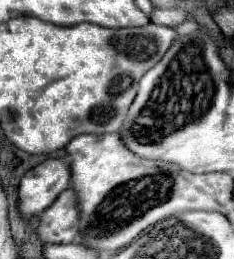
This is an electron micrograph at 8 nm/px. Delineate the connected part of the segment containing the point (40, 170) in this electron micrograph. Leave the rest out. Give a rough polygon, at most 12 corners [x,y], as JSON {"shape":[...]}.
{"shape":[[66,159],[42,161],[20,181],[20,213],[42,213],[66,187]]}

